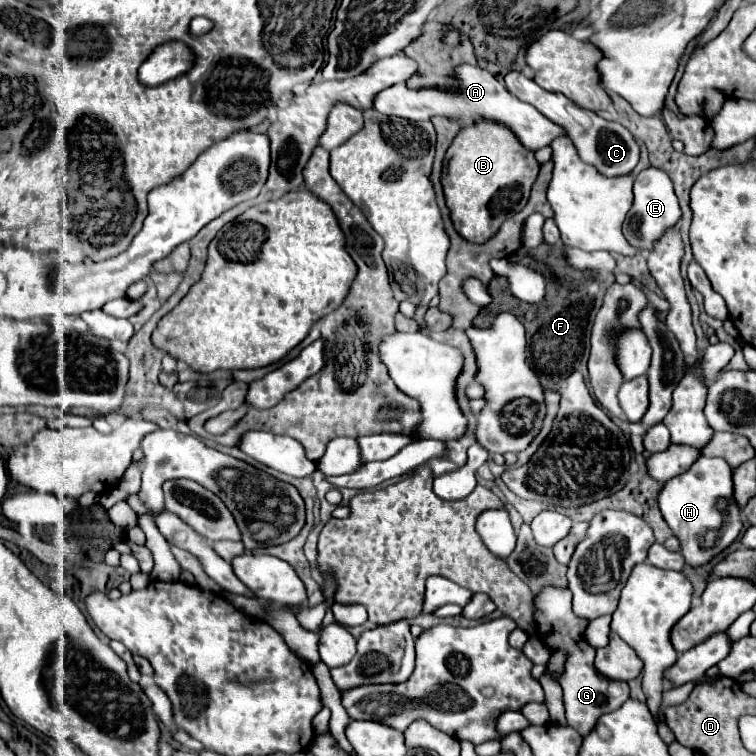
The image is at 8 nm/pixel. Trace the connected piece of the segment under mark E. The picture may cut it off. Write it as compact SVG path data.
M649 167L635 177L633 195L635 195L635 201L623 223L623 235L627 237L627 241L633 247L637 247L641 251L649 251L653 247L653 241L659 239L659 235L667 227L671 227L671 223L677 223L681 219L681 209L679 209L675 193L673 193L673 183L671 183L669 175L665 171L659 171L657 167Z

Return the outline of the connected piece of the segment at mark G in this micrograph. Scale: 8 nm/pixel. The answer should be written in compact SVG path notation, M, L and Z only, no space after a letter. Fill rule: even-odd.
M553 585L543 587L533 599L533 607L535 607L533 619L541 633L539 635L541 641L551 651L567 653L567 661L565 661L565 667L563 667L557 683L563 689L563 703L565 703L565 713L567 713L569 725L579 735L587 735L603 713L611 713L611 711L619 709L629 699L629 685L625 681L611 681L595 669L595 665L593 665L595 647L589 645L589 641L585 637L585 629L587 629L589 621L579 619L573 613L569 587L565 587L565 589L553 587Z

